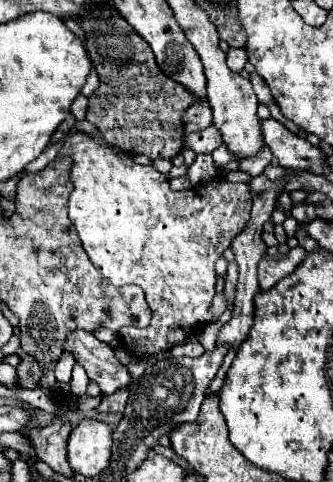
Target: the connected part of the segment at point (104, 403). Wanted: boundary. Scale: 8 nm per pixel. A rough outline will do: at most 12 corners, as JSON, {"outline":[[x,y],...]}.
{"outline":[[127,390],[103,396],[99,412],[123,412]]}

